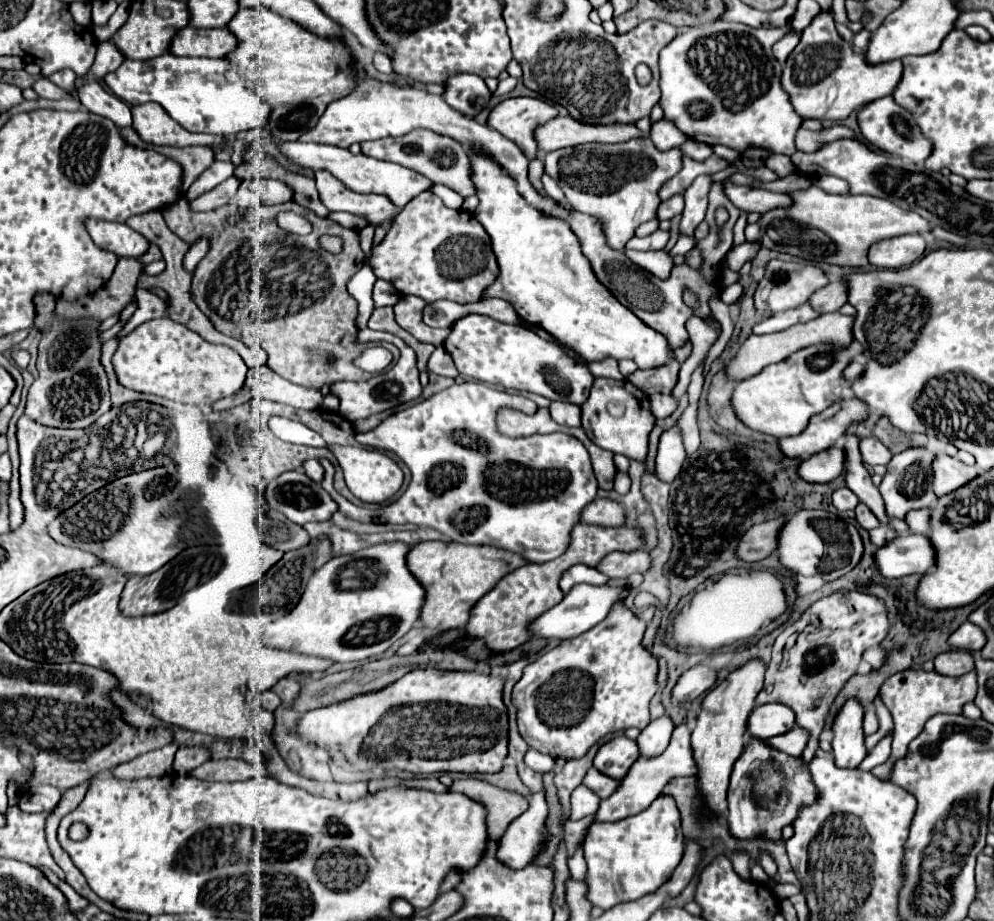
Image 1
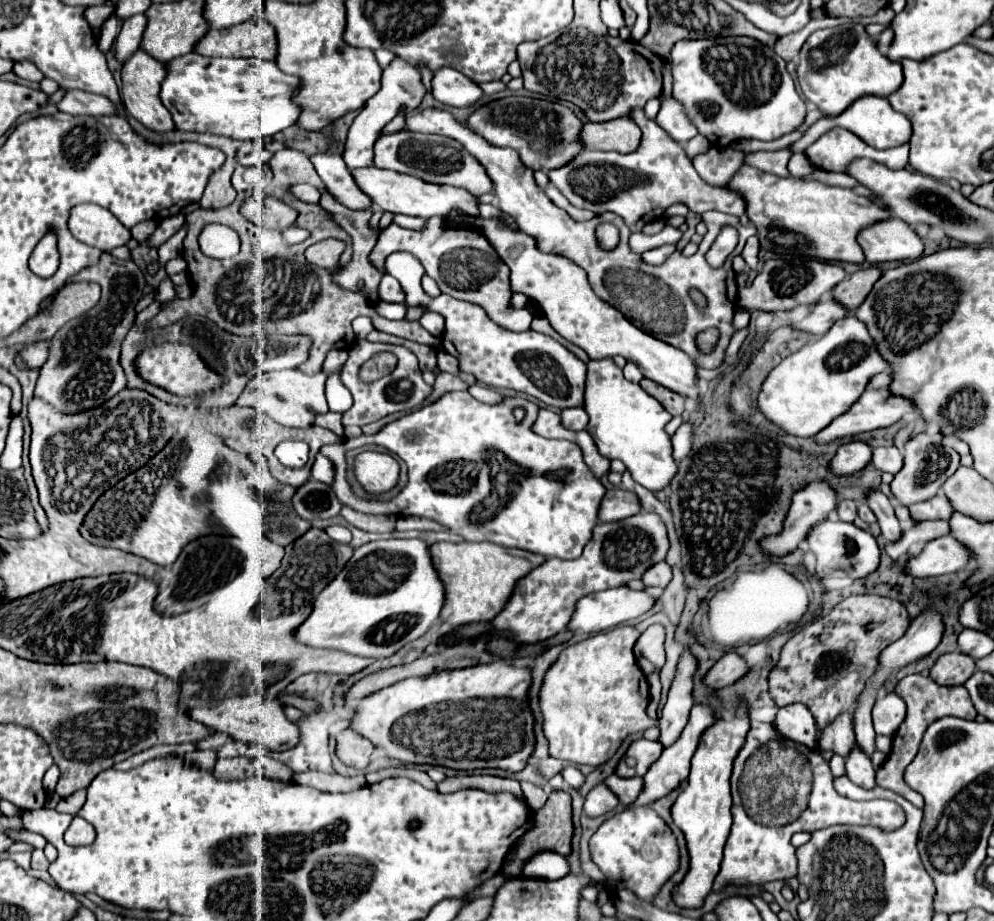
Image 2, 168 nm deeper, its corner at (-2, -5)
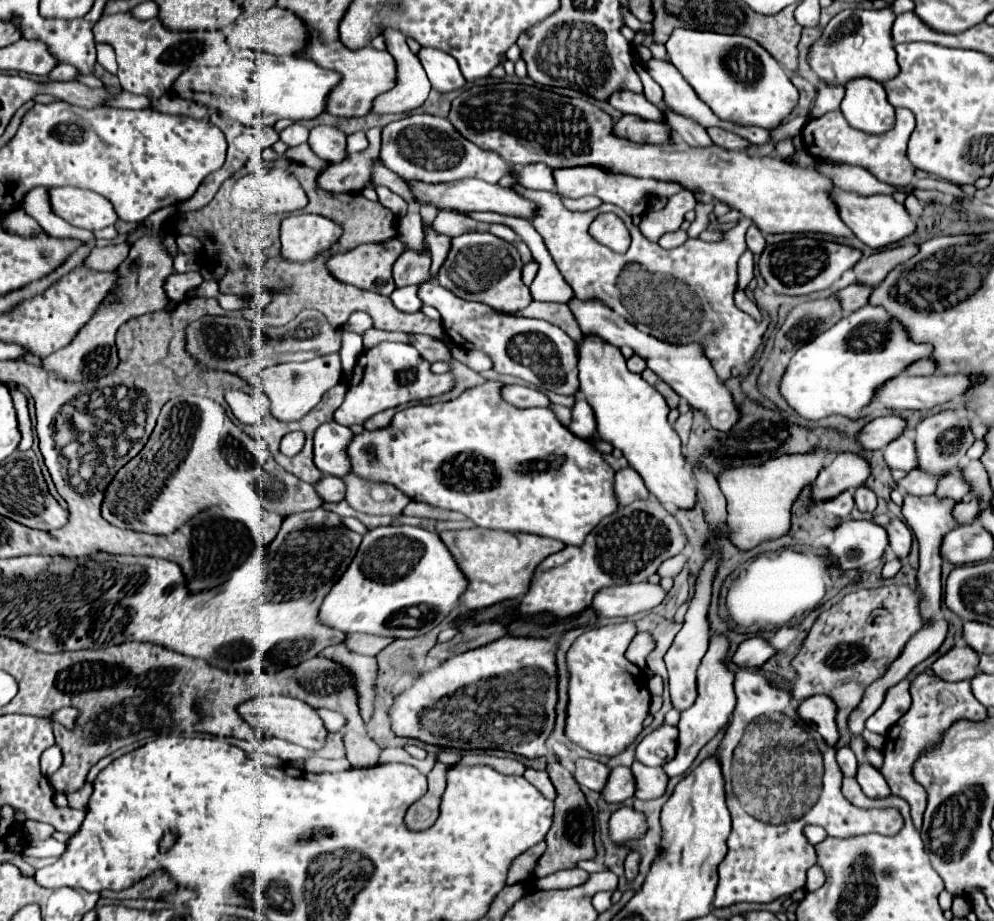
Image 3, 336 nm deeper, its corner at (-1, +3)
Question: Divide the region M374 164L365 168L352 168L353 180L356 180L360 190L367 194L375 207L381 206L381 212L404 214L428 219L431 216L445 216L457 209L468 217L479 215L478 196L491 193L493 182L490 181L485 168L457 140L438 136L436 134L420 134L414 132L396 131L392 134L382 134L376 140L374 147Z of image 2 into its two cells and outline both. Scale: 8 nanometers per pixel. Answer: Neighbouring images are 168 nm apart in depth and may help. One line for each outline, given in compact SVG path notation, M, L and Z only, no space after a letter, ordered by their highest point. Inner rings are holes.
M400 130L379 136L374 152L374 164L377 168L405 173L433 184L464 188L466 192L476 197L487 192L491 193L493 189L493 182L487 176L485 168L474 156L471 156L471 153L465 151L461 143L452 138Z
M377 166L365 168L352 168L353 180L356 180L360 190L367 194L375 207L381 206L381 212L392 214L404 214L428 219L431 216L445 216L457 209L468 217L477 218L479 215L478 198L466 192L464 188L456 186L433 184L417 179L415 176L405 173L384 170Z

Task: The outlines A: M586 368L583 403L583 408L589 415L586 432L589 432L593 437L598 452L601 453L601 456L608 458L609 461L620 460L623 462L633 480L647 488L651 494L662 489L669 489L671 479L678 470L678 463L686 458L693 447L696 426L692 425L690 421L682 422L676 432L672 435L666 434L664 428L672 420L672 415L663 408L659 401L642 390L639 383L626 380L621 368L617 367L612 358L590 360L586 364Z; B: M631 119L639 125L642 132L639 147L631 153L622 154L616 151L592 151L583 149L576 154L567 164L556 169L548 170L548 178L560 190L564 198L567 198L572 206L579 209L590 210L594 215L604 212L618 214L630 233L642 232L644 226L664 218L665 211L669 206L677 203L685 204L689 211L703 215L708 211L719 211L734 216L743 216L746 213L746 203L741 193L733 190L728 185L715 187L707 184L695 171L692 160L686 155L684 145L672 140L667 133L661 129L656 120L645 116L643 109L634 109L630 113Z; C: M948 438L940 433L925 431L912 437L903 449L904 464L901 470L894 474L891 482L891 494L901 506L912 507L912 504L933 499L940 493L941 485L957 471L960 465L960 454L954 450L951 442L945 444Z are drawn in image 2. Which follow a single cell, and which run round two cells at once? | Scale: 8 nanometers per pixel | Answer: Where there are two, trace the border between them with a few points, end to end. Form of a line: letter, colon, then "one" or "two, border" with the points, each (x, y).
A: two, border (670, 435), (671, 455), (678, 462)
B: one
C: one

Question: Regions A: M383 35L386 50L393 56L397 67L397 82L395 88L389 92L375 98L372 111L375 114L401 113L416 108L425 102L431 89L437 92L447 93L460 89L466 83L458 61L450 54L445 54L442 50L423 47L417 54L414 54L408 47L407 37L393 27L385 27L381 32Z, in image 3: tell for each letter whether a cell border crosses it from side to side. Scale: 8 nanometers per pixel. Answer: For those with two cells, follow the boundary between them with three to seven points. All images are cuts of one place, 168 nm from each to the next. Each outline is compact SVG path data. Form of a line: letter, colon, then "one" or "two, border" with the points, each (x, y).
A: two, border (416, 54), (415, 56), (422, 66), (431, 88)

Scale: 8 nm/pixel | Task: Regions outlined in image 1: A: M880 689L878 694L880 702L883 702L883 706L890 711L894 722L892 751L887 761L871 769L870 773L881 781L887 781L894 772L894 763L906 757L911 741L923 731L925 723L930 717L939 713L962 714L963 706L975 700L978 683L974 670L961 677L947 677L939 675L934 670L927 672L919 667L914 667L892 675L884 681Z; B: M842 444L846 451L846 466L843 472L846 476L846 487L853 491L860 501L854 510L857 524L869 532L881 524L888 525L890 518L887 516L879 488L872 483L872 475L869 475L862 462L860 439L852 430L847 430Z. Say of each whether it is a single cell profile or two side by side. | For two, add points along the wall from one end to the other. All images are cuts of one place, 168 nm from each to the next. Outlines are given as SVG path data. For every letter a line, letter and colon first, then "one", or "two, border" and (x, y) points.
A: one
B: two, border (860, 502), (872, 512), (881, 523)

